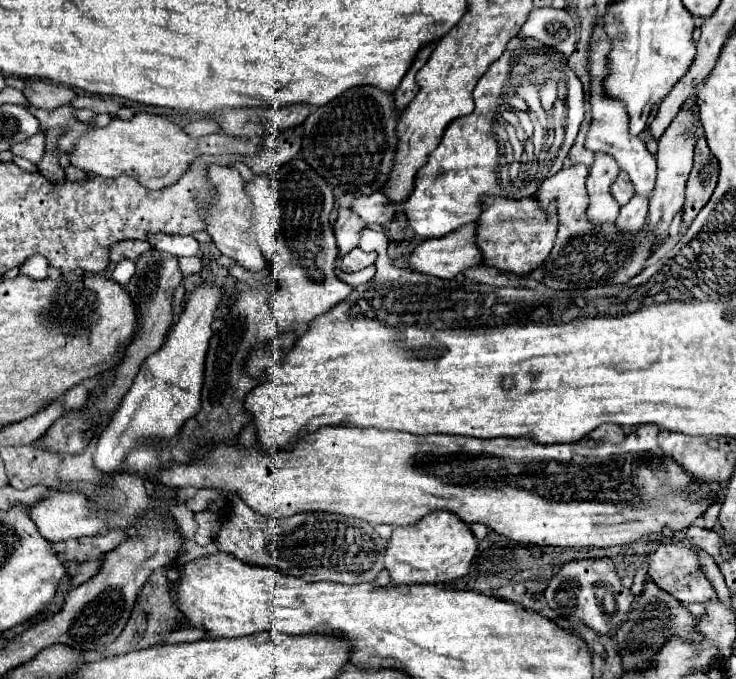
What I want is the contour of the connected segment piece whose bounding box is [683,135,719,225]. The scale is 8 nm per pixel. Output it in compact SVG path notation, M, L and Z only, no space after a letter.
M699 135L697 145L695 145L695 165L689 175L687 191L685 191L687 193L685 207L683 207L685 209L683 211L685 225L689 225L697 217L701 207L705 207L705 203L713 195L717 177L719 177L719 163L717 163L715 155L709 151L705 137Z

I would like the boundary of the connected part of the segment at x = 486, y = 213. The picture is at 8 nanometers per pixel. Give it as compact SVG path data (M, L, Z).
M487 197L483 199L483 213L479 217L477 245L483 253L483 263L499 271L509 271L525 275L537 269L553 249L557 235L557 213L551 203L547 209L541 209L537 199L503 199Z

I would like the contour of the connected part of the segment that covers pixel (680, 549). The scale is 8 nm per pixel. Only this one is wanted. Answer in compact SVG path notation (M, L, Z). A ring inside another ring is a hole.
M669 543L669 545L659 545L653 555L647 559L649 563L649 579L657 583L665 593L673 595L681 603L707 603L709 599L715 597L715 589L711 587L709 579L701 573L699 569L699 559L697 553L691 551L685 543Z

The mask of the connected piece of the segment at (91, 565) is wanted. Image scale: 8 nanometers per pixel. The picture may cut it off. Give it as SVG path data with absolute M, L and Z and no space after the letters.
M103 557L97 559L97 561L85 561L85 563L65 563L67 575L71 579L71 585L85 583L89 577L95 575L95 571L99 571L101 563L103 563Z

